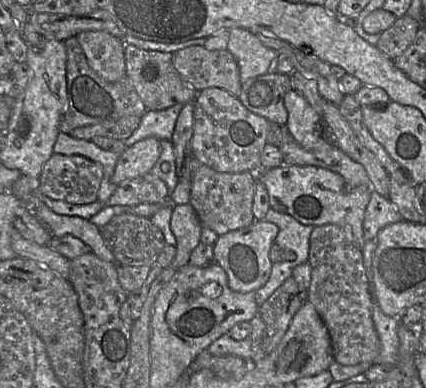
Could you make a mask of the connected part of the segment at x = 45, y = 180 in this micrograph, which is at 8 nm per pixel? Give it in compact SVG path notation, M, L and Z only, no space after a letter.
M53 153L42 167L38 190L46 197L67 203L93 203L98 201L98 190L102 177L102 167L95 161L80 155Z

